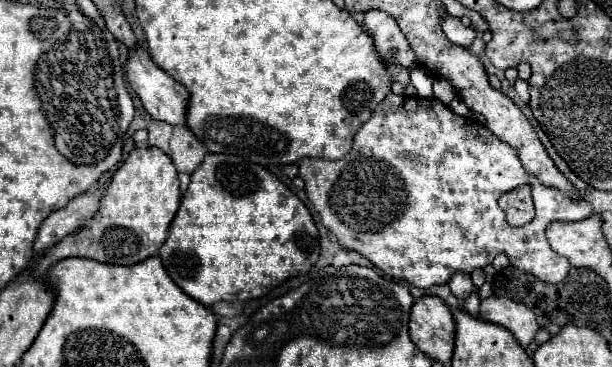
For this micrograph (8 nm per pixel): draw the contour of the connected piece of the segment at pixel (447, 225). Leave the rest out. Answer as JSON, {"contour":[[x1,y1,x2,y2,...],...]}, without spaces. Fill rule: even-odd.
{"contour":[[393,93,387,95,369,121,361,125,351,151,343,159,301,159,299,175,305,181,307,197,317,209,321,223,345,249,361,253,385,275,407,281,419,289,445,285,455,271,471,273,483,269,491,265,499,253,505,253,513,267,533,273,545,283,561,283,567,277,571,263,551,249,545,231,555,221,583,221,593,213,593,207,585,199,575,201,567,193,547,187,527,173,517,151,497,139,481,123,453,113,437,99,399,97],[521,185,531,187,535,217,527,225,511,227,497,205,497,199]]}

